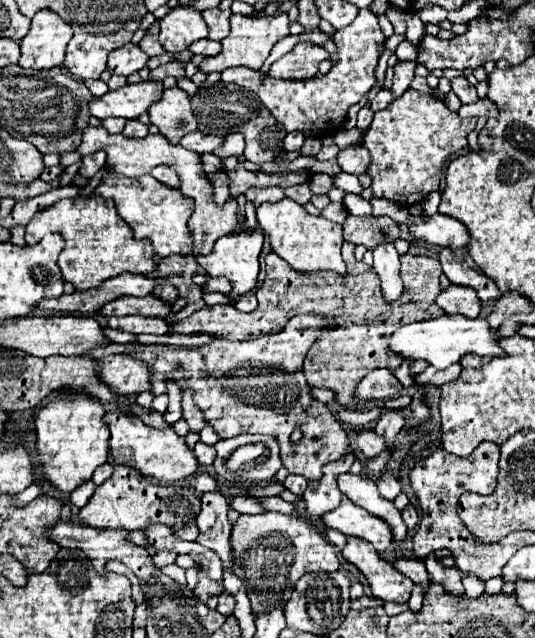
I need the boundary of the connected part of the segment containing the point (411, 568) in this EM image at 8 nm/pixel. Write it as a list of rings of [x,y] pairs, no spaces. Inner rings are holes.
[[[399,558],[399,560],[395,562],[395,568],[397,568],[399,572],[403,572],[405,576],[409,576],[415,584],[419,584],[419,586],[421,586],[421,590],[423,590],[423,594],[429,590],[431,580],[429,580],[427,568],[425,568],[425,564],[423,564],[421,560],[407,560],[407,558]]]

